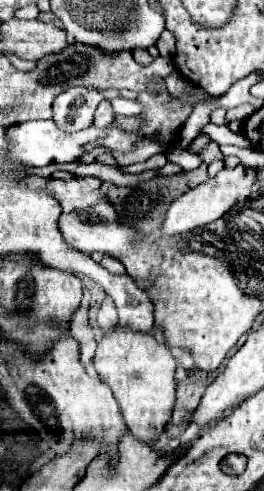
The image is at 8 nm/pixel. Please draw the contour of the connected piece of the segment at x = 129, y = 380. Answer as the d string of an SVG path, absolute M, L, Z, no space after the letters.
M113 327L97 341L93 365L101 379L111 387L129 431L141 441L157 439L169 423L175 403L175 357L165 343L155 339L155 333L141 333L125 327Z

